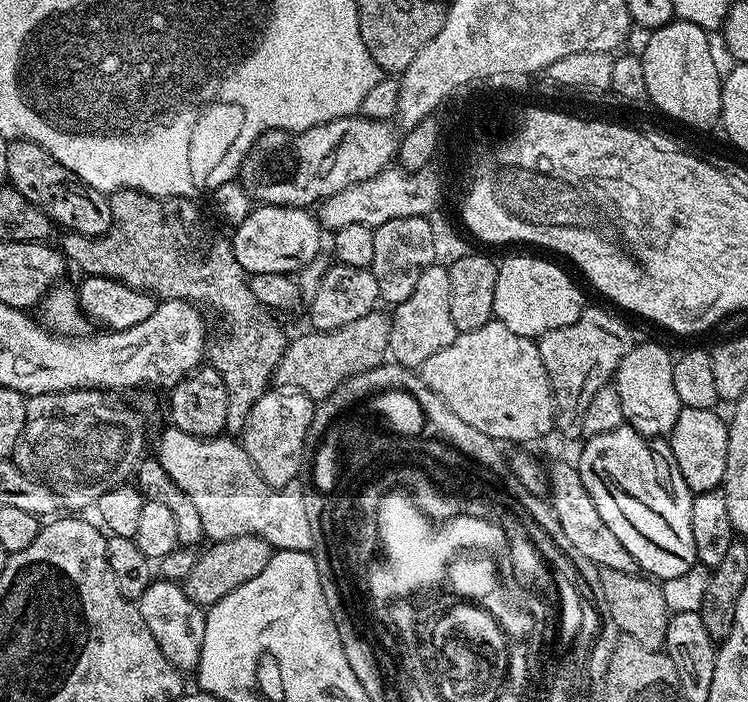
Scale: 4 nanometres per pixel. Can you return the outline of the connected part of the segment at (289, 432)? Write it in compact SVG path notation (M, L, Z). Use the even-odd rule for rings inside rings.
M276 384L269 387L268 391L254 402L254 410L246 418L246 426L242 433L242 443L246 454L250 454L250 462L258 470L258 474L272 488L286 488L293 483L292 480L300 472L300 467L305 467L304 443L312 432L312 419L316 413L316 404L298 386L293 384Z

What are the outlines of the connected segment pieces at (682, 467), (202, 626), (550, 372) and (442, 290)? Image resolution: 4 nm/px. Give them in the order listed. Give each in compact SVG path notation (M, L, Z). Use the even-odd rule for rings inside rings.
M681 407L678 422L674 422L670 433L672 463L678 466L686 486L694 494L715 492L724 482L728 425L725 417L720 417L718 413L711 408Z
M163 578L153 579L150 586L142 593L142 598L138 602L142 622L146 622L150 634L154 634L154 642L158 642L158 650L166 654L166 662L173 664L181 674L195 673L198 662L202 658L202 638L206 634L205 609L186 594L183 583L166 580Z
M585 307L584 313L580 315L580 320L570 326L562 326L558 330L550 330L545 336L539 337L540 353L542 362L546 366L546 374L550 378L552 387L552 401L556 407L555 427L560 428L564 436L580 436L583 433L582 418L586 415L590 406L590 398L598 394L598 390L605 387L615 377L620 360L626 358L626 354L631 350L634 337L632 332L615 316L615 311L607 312L604 308Z
M435 262L422 271L408 299L395 305L393 312L396 313L390 316L388 351L391 359L413 370L419 369L430 354L438 354L442 346L450 346L457 334L454 318L450 318L450 274L447 267L440 264Z

